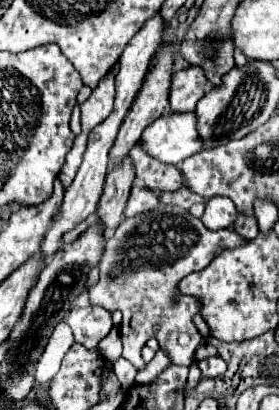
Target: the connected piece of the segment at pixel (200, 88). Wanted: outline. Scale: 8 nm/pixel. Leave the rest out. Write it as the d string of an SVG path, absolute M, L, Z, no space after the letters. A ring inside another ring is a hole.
M182 68L172 76L170 88L170 108L172 112L192 112L196 102L206 94L206 76L202 76L202 68Z

